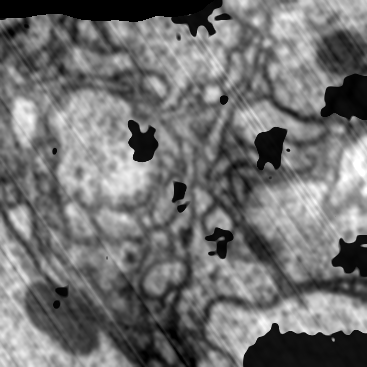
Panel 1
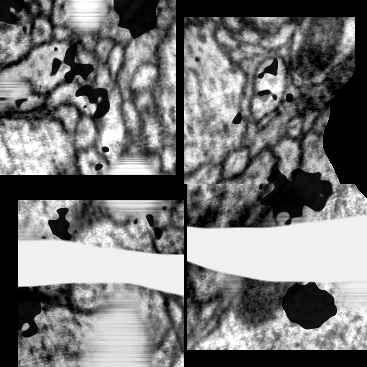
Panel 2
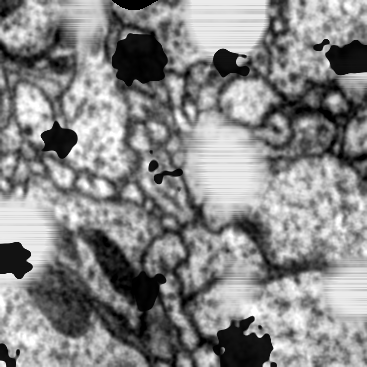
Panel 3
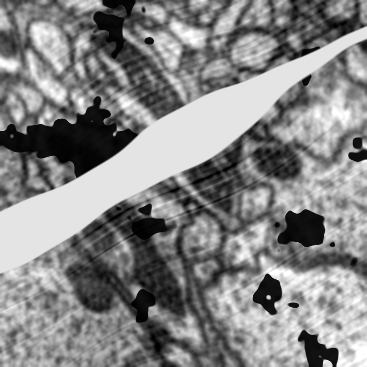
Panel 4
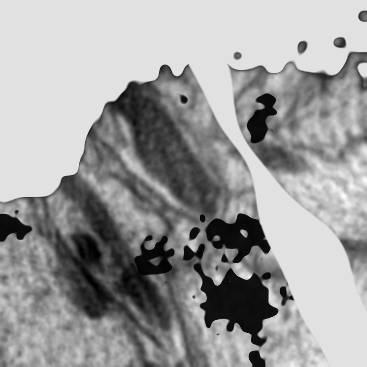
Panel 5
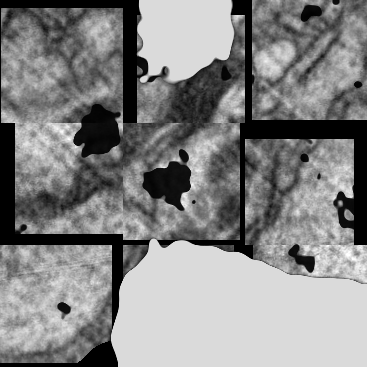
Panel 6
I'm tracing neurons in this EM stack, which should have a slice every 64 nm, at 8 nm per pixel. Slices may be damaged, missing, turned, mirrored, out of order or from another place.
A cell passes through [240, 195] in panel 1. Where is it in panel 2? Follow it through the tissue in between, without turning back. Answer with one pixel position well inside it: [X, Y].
[68, 116]

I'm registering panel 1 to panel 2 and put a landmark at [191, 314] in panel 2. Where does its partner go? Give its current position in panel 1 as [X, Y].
[143, 337]

